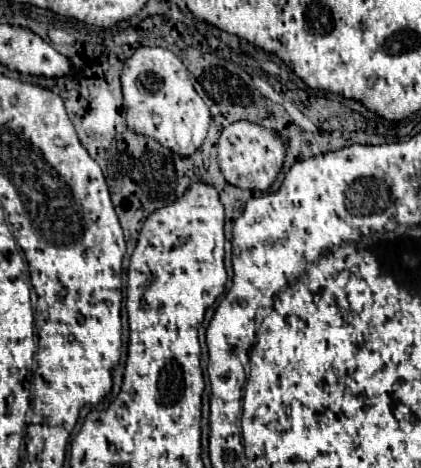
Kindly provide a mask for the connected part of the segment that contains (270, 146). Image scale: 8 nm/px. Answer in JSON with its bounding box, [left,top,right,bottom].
[217,121,287,191]

